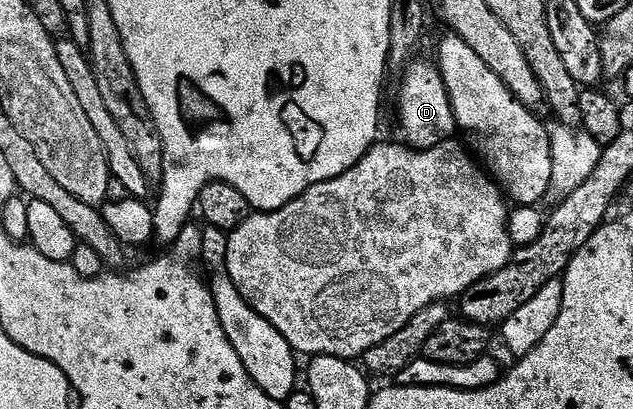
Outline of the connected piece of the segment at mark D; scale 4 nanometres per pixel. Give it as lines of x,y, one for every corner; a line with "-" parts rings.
432,59
420,60
405,69
400,77
401,89
397,92
397,112
401,115
401,128
406,136
404,139
418,150
434,148
442,140
453,140
458,131
457,119
451,98
447,94
447,86
441,77
441,69

